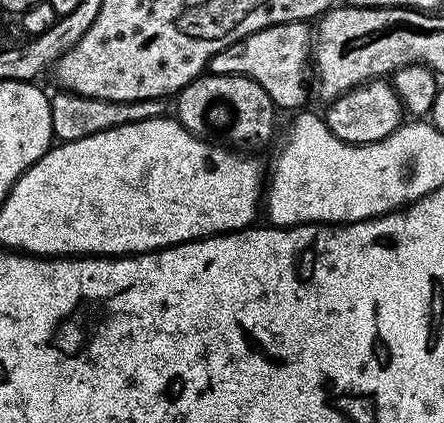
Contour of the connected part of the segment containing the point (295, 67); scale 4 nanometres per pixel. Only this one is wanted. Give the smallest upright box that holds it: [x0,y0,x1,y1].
[208,22,311,109]

